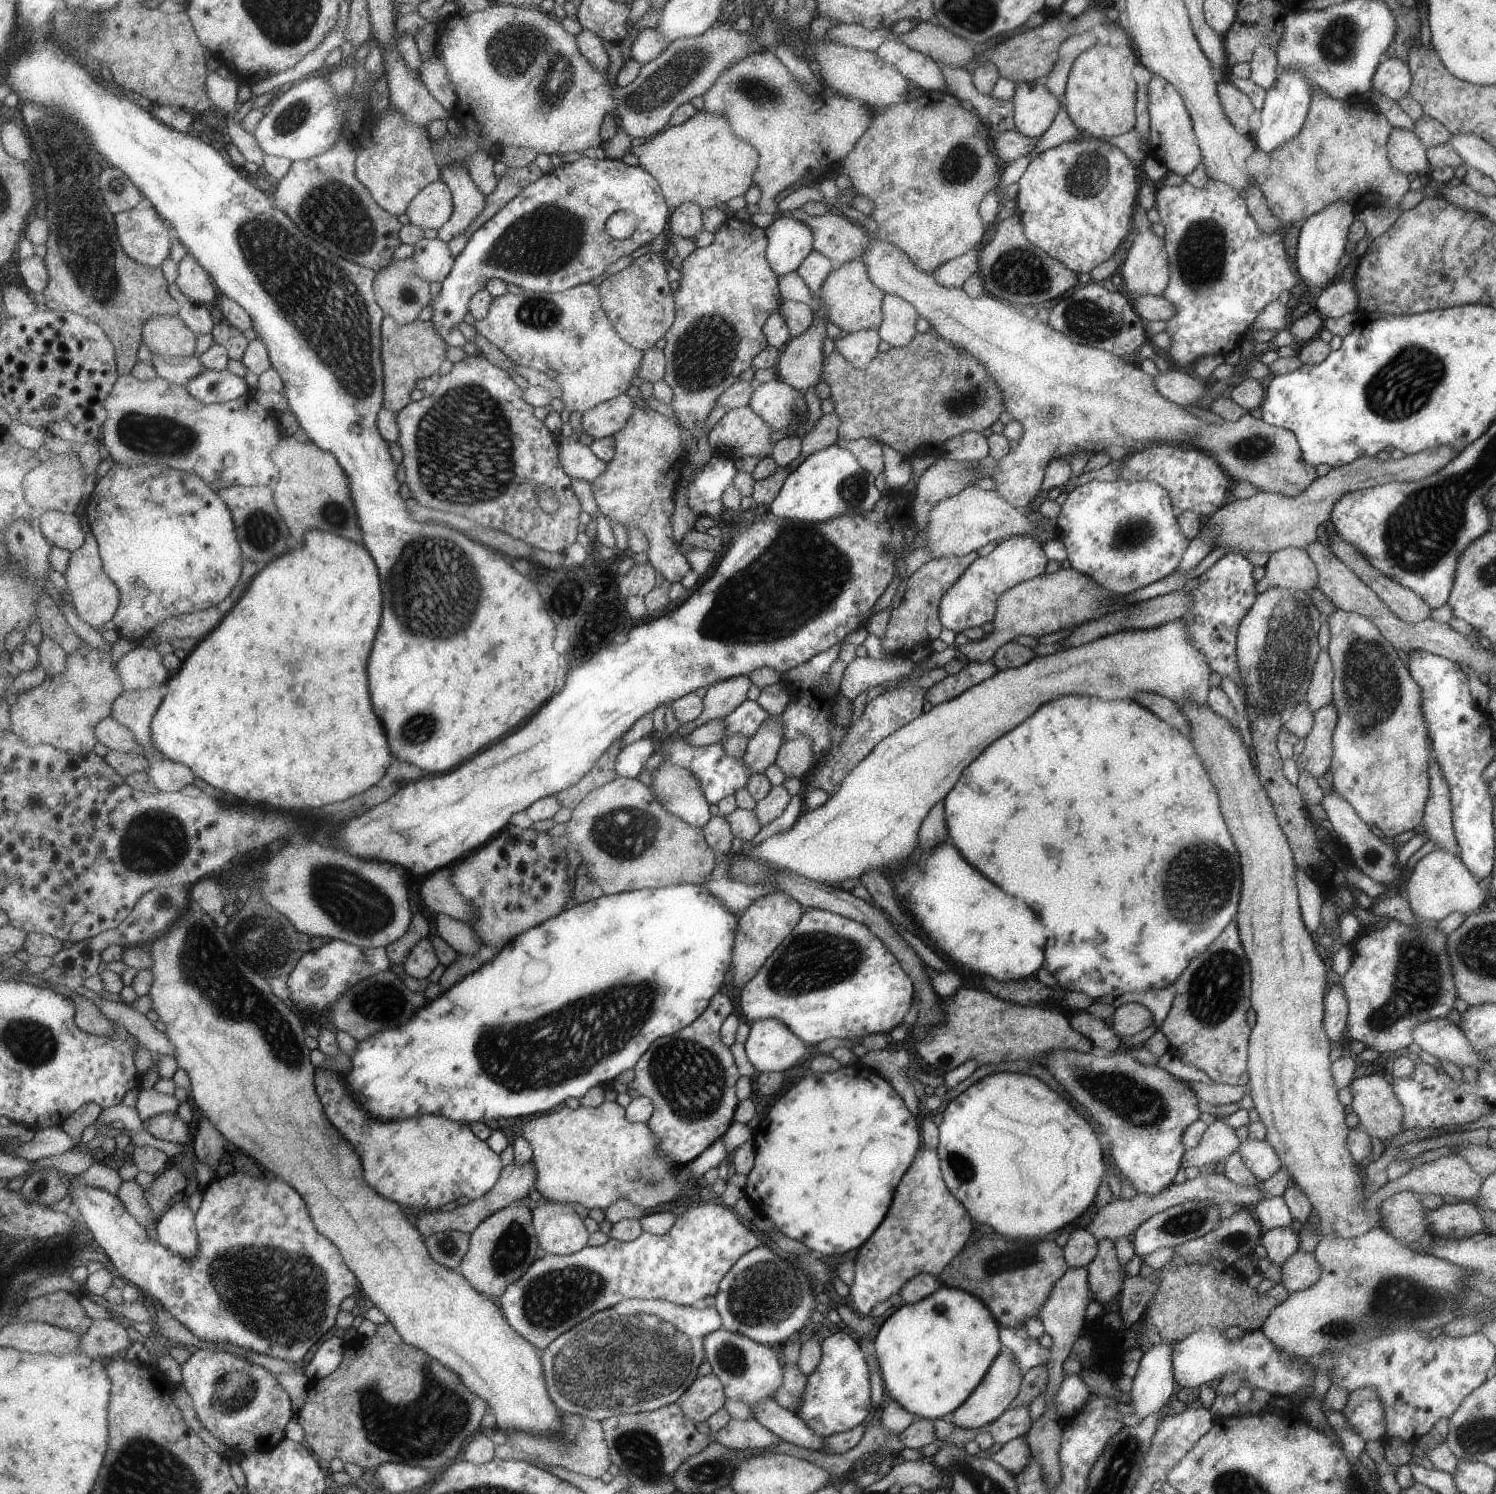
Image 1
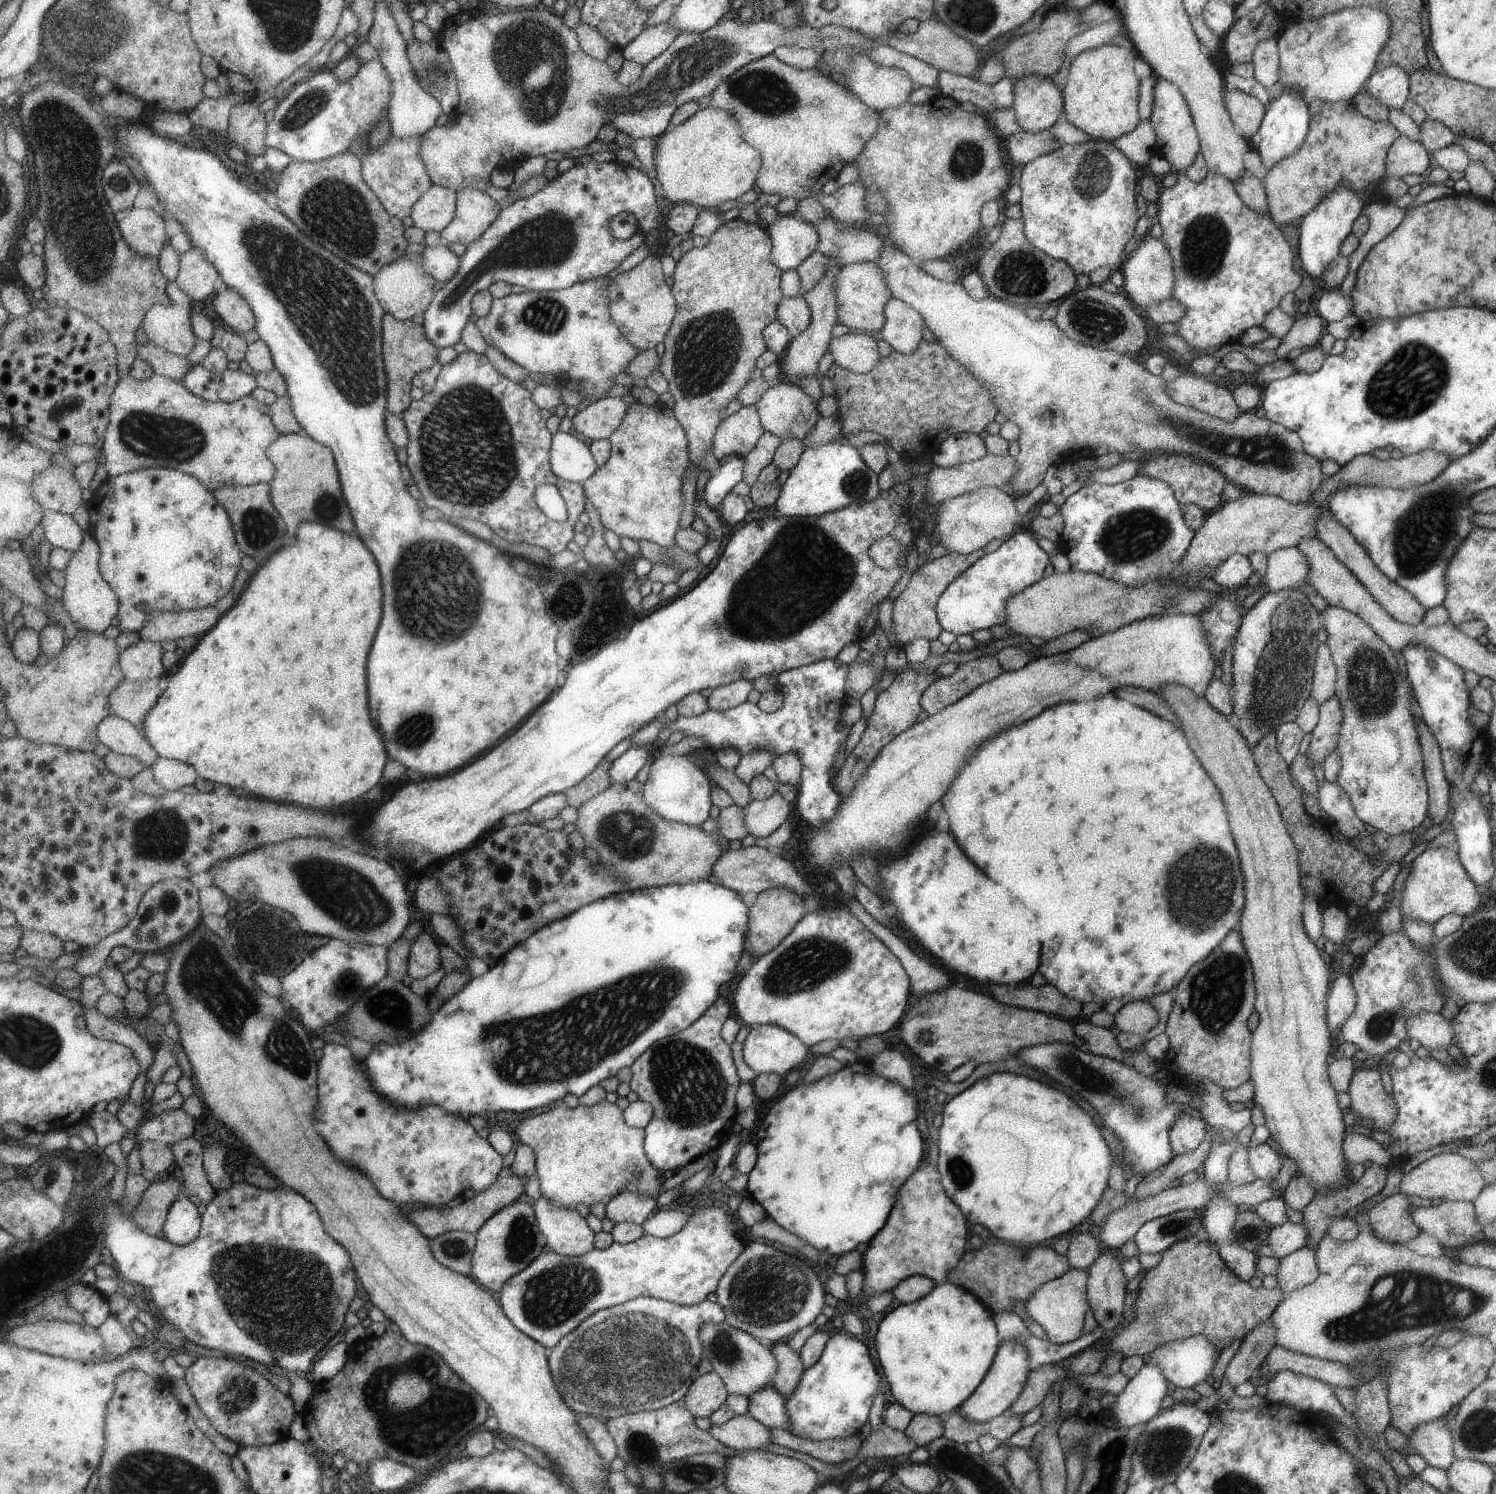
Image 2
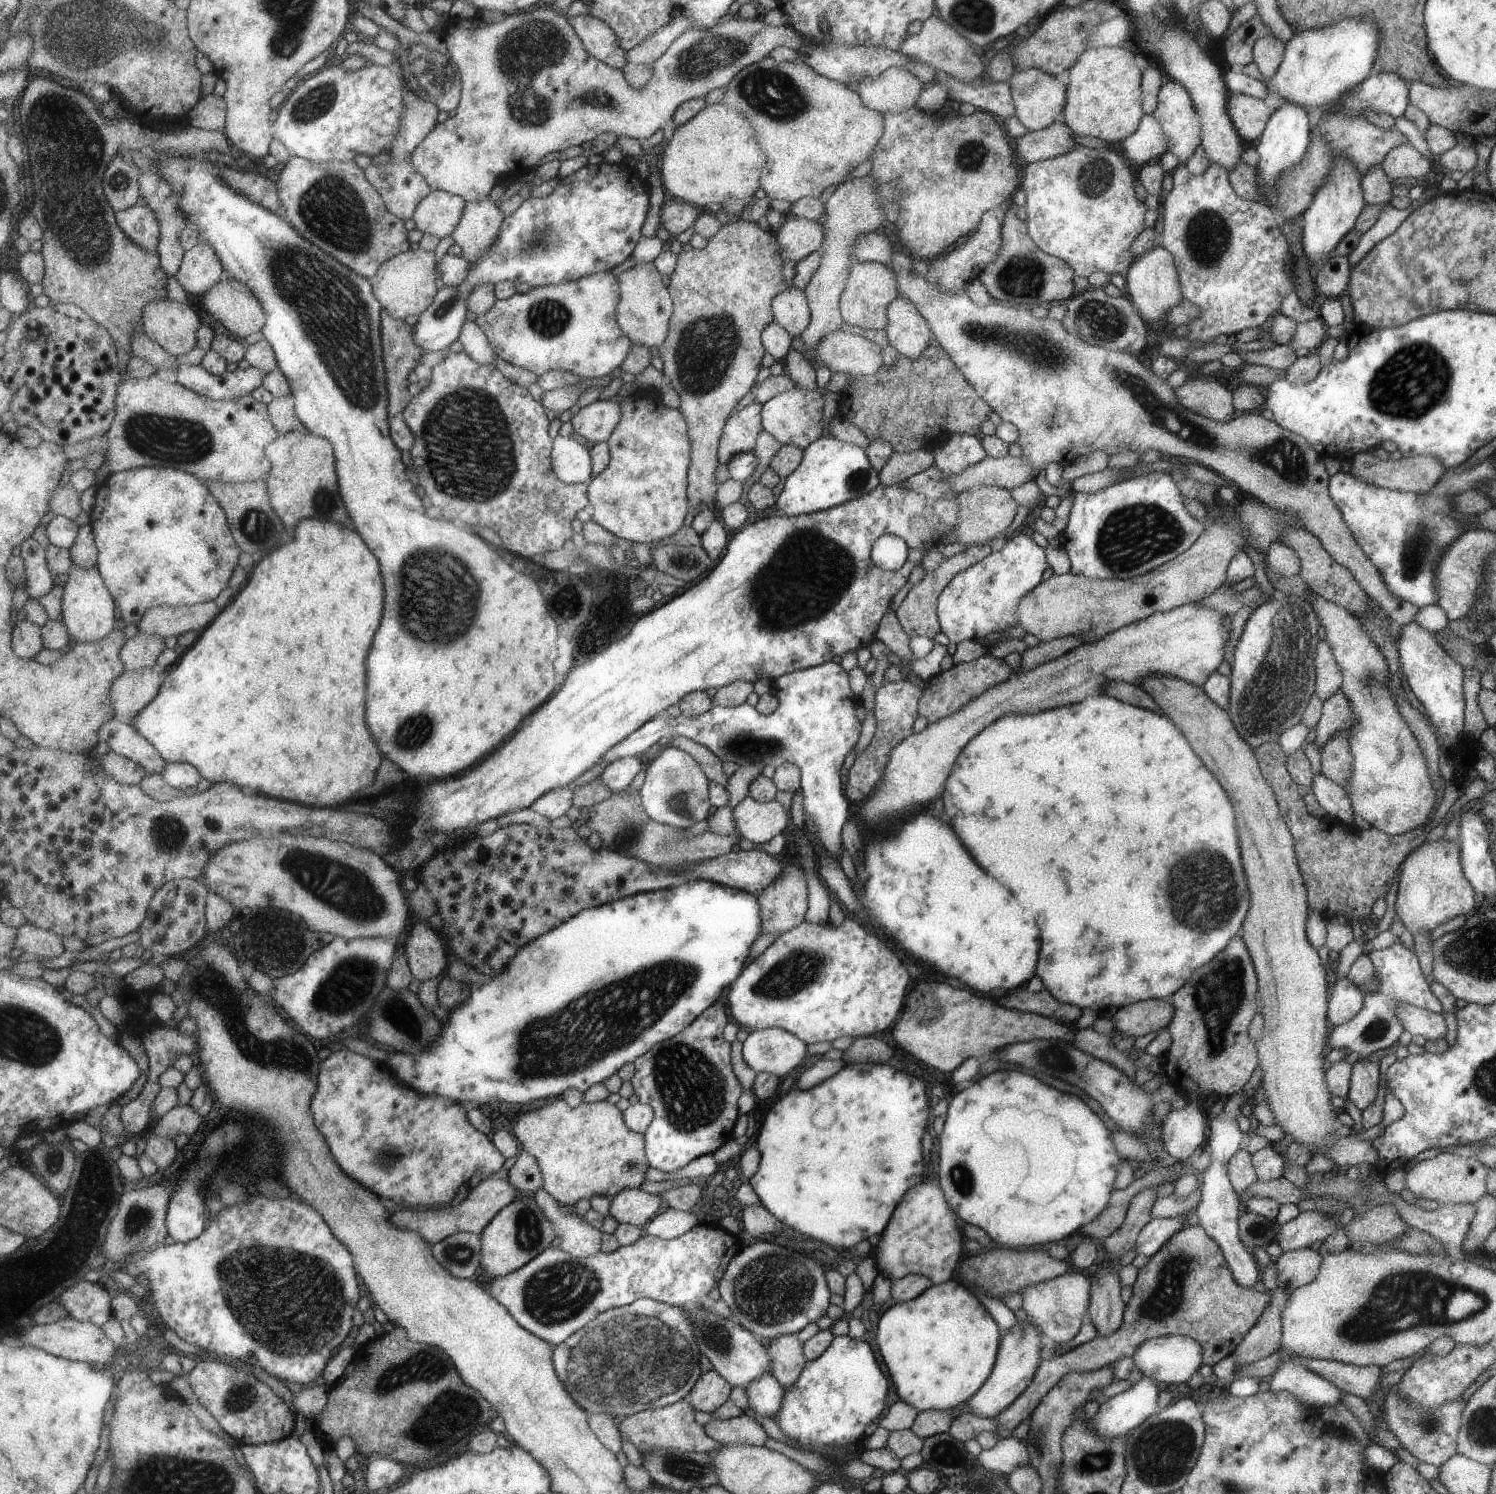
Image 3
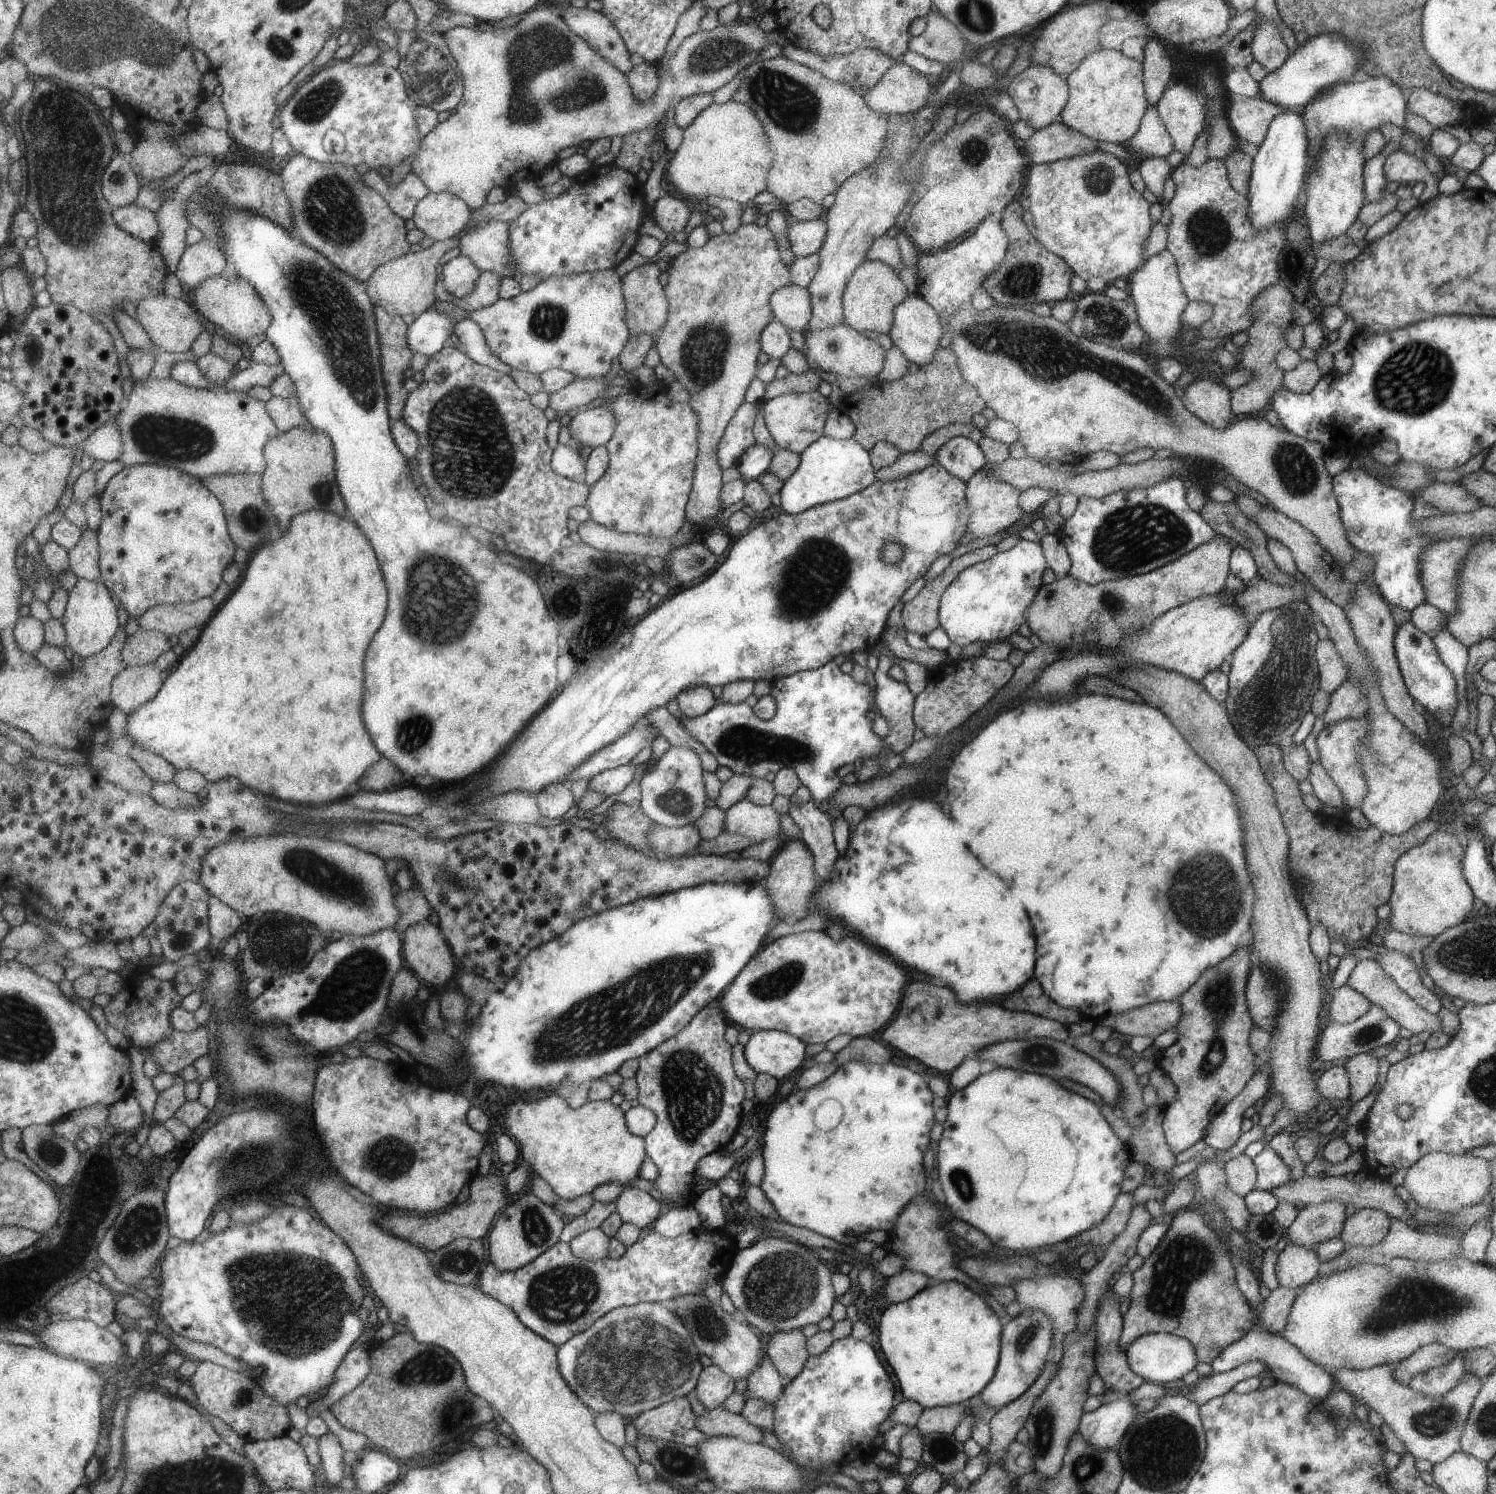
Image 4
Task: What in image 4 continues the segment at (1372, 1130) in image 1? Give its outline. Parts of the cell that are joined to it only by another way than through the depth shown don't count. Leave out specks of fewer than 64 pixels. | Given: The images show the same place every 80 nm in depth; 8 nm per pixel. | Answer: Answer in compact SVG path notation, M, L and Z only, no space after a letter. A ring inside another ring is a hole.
M1359 1053L1347 1060L1345 1067L1350 1075L1350 1094L1348 1096L1351 1103L1356 1103L1363 1098L1375 1084L1377 1076L1378 1058L1370 1053Z

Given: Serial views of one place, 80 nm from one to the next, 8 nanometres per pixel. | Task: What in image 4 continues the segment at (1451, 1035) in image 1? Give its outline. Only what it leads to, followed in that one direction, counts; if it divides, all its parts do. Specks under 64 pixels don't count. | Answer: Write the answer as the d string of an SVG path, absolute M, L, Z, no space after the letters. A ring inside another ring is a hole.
M1368 959L1357 961L1344 984L1351 990L1366 997L1371 1005L1381 1007L1391 1017L1391 1020L1396 1021L1400 1027L1406 1028L1412 1034L1417 1034L1424 1030L1431 1034L1441 1028L1439 1017L1423 1010L1411 997L1407 997L1405 992L1398 988L1395 982L1386 975L1380 964L1377 964L1377 961Z

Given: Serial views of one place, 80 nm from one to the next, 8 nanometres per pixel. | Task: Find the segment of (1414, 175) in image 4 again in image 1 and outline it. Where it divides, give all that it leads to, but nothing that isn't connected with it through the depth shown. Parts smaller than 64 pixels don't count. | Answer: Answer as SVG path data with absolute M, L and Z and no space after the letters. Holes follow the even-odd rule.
M1392 127L1386 152L1390 164L1403 174L1415 173L1417 176L1422 176L1429 170L1426 146L1415 137L1412 130Z

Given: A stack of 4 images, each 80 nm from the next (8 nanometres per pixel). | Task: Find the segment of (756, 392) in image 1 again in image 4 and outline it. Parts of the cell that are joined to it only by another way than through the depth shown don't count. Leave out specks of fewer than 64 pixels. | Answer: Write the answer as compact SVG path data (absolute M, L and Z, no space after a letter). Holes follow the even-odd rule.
M817 390L806 393L783 393L763 401L762 407L765 426L779 449L787 449L800 455L823 435L829 404L827 398Z

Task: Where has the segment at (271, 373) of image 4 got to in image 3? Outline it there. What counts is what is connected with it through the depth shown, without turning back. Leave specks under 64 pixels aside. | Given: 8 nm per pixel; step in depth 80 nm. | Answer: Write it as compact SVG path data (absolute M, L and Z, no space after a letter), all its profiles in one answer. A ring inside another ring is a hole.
M184 364L173 377L186 388L212 399L231 400L251 395L263 385L266 372L255 367L216 376L207 372L203 366Z

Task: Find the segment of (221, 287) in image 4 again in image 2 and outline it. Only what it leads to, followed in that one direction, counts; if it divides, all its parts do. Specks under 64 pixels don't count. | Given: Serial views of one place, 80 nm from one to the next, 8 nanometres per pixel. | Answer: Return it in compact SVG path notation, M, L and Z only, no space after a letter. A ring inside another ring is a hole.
M224 288L217 294L213 304L221 321L232 330L241 334L255 331L255 326L257 326L255 314L251 306L247 304L247 300L239 296L239 292Z

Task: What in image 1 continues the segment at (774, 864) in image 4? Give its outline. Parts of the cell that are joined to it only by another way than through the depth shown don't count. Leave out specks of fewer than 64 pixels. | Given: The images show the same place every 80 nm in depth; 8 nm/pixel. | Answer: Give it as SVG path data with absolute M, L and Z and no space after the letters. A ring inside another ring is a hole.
M779 892L755 900L749 908L737 915L738 929L734 939L731 960L733 974L730 981L734 990L741 992L758 974L758 970L762 968L771 952L779 948L779 944L794 931L795 924L798 924L797 920L800 920L799 916L801 916L801 906L798 902L785 893L779 894Z

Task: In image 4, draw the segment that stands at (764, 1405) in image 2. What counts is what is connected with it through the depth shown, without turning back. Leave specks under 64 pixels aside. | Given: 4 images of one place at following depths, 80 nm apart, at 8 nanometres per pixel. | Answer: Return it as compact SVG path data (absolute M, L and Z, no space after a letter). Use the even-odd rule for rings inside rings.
M765 1352L757 1366L746 1378L745 1396L746 1398L758 1398L767 1401L767 1404L773 1404L785 1383Z

